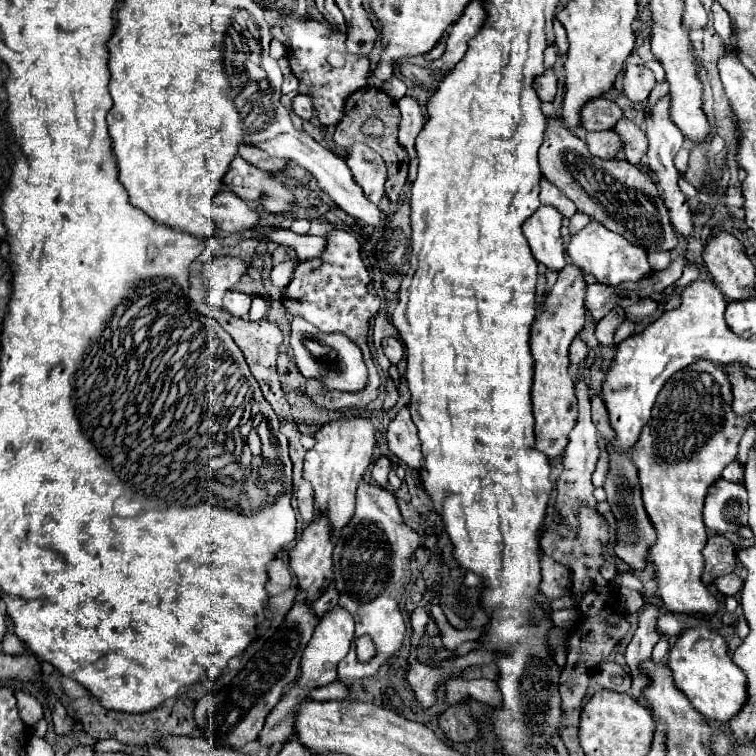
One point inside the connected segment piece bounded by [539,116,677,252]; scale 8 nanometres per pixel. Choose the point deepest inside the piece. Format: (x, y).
(626, 199)

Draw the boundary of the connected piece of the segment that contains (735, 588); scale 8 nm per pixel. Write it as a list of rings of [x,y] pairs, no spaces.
[[[727,574],[727,576],[721,576],[715,580],[715,586],[721,594],[725,596],[735,596],[741,592],[743,588],[743,580],[737,576],[737,574]]]

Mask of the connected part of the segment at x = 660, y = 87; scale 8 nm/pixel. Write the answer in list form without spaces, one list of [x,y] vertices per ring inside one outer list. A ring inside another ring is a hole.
[[[663,82],[663,84],[655,84],[655,88],[653,88],[651,94],[649,94],[649,102],[647,102],[647,108],[645,108],[645,116],[651,114],[651,106],[653,106],[653,102],[659,102],[659,98],[665,96],[667,92],[669,92],[667,82]]]

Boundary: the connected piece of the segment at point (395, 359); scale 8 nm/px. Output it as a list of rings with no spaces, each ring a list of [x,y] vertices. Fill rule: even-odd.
[[[391,336],[391,338],[383,338],[381,346],[383,346],[383,352],[389,358],[389,362],[393,366],[397,366],[401,362],[401,358],[403,358],[403,346],[401,346],[401,342]]]

